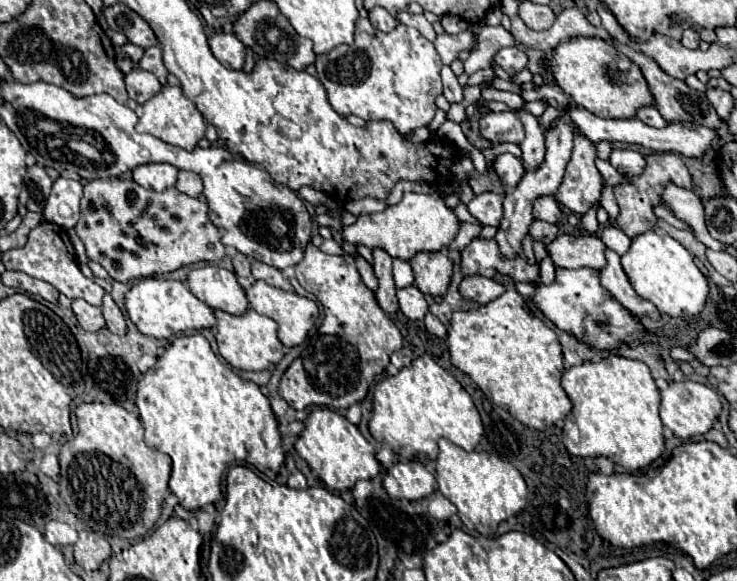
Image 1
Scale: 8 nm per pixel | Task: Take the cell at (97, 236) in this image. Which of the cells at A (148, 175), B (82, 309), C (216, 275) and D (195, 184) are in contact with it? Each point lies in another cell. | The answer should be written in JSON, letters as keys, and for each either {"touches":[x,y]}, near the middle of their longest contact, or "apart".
{"A":{"touches":[149,188]},"B":"apart","C":{"touches":[203,262]},"D":{"touches":[184,192]}}

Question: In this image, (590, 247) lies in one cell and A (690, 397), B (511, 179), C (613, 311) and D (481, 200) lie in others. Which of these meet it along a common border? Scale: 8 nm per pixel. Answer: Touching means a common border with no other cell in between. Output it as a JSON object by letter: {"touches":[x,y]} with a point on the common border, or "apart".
{"A":"apart","B":"apart","C":{"touches":[577,268]},"D":"apart"}

